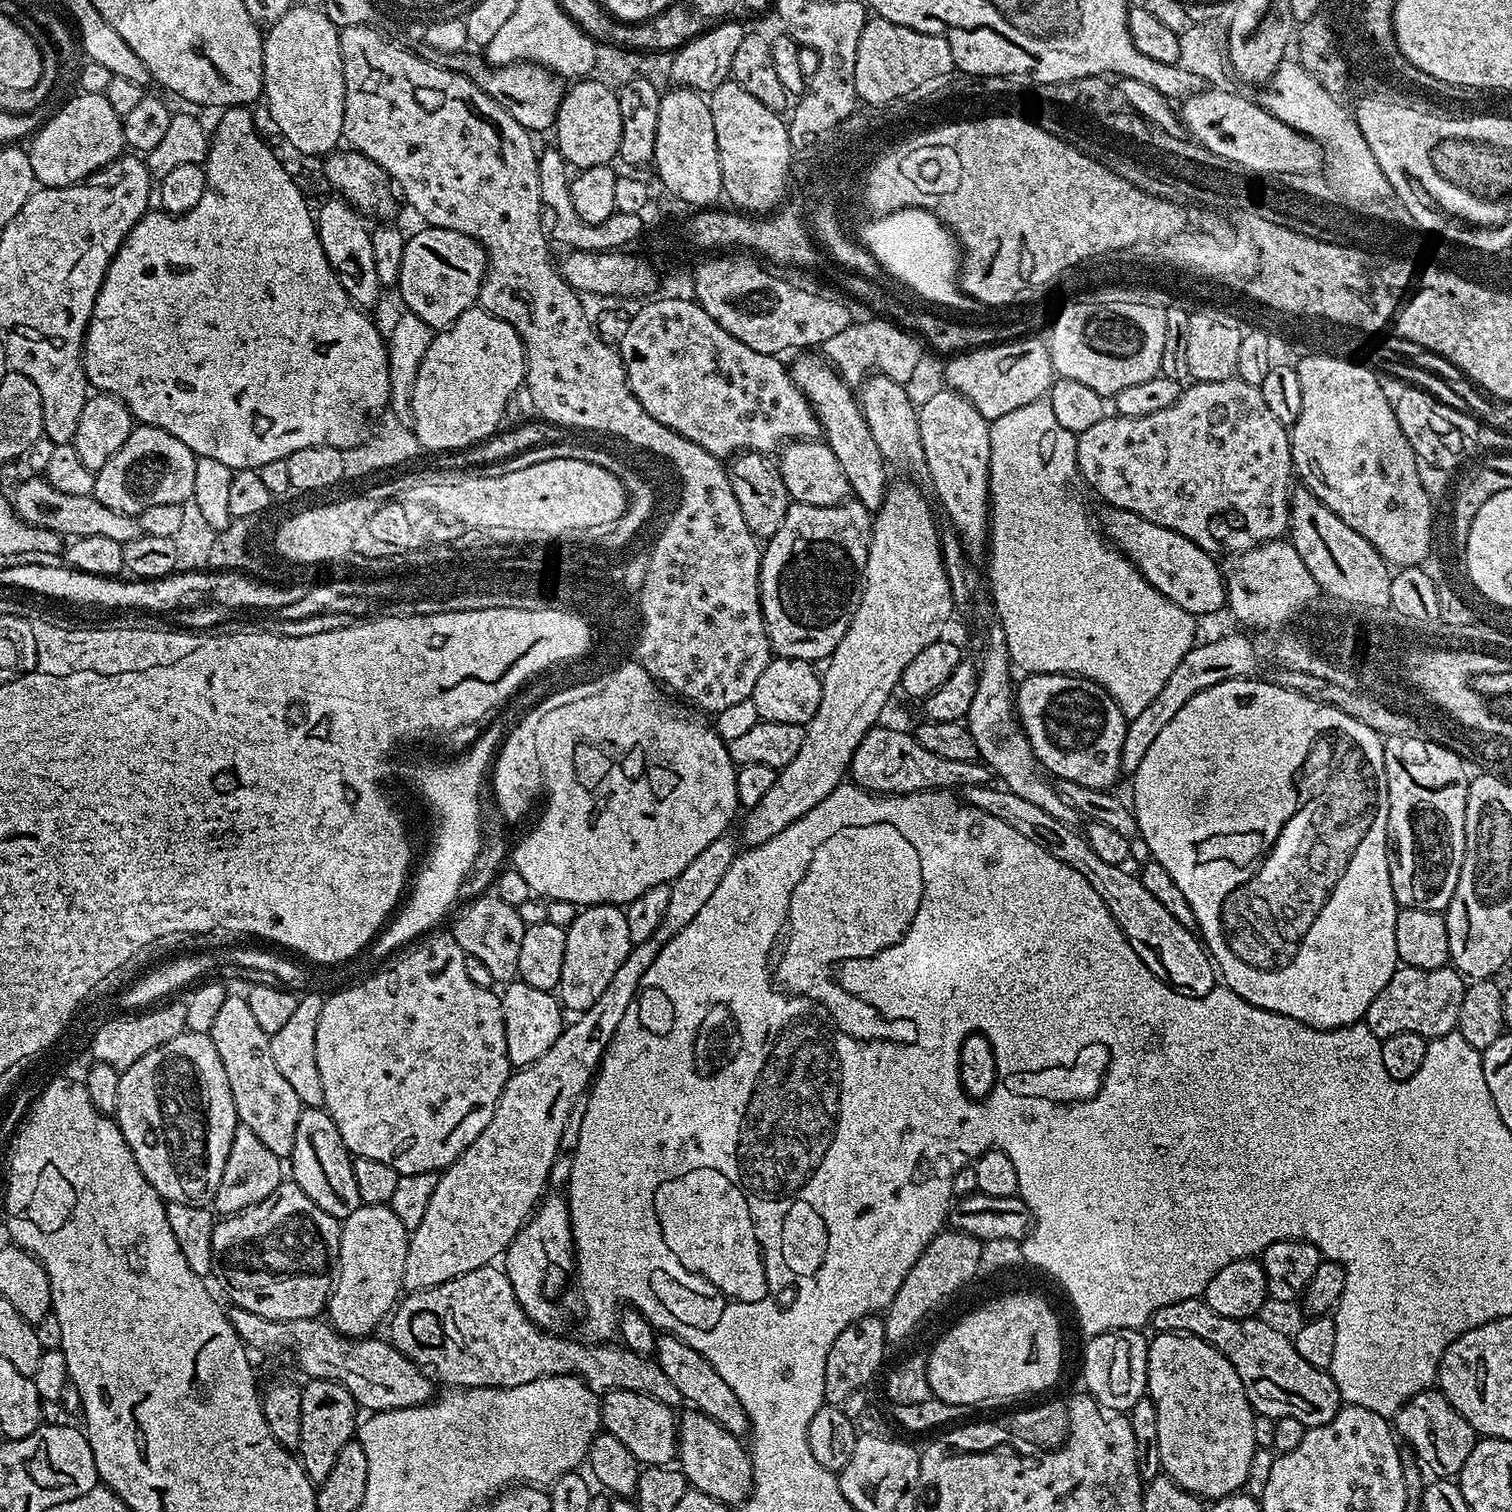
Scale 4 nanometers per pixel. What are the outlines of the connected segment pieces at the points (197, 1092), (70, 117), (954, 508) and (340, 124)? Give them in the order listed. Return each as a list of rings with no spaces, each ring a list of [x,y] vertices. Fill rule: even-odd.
[[[186,1030],[138,1058],[134,1066],[123,1069],[114,1119],[146,1182],[158,1190],[165,1202],[211,1205],[218,1182],[222,1182],[222,1170],[226,1170],[226,1158],[230,1158],[230,1144],[234,1142],[238,1121],[234,1094],[230,1094],[230,1082],[226,1082],[226,1066],[222,1066],[222,1058],[218,1058],[218,1050],[214,1050],[209,1033]]]
[[[98,94],[73,95],[68,105],[52,120],[45,123],[31,137],[30,142],[32,142],[32,148],[27,149],[30,166],[36,175],[37,185],[45,188],[61,188],[78,184],[81,180],[88,179],[89,176],[112,163],[126,148],[122,117],[114,114],[114,109],[110,107],[110,102],[106,102],[104,95],[99,96]]]
[[[949,388],[934,393],[917,409],[919,438],[926,457],[927,479],[952,519],[951,527],[969,558],[983,557],[990,544],[989,421],[959,392]]]
[[[293,6],[289,12],[282,14],[278,22],[274,22],[267,29],[264,36],[264,62],[262,65],[262,79],[264,82],[263,99],[268,100],[268,112],[272,115],[272,120],[276,123],[276,128],[288,139],[288,144],[292,148],[297,148],[304,156],[327,157],[337,151],[344,135],[344,103],[346,102],[346,82],[344,81],[344,67],[342,66],[342,46],[340,45],[340,29],[319,7],[299,7]]]

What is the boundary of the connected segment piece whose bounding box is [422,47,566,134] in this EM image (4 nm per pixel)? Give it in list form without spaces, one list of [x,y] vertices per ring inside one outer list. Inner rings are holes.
[[[425,47],[422,55],[424,59],[431,60],[433,64],[440,64],[449,68],[451,72],[461,72],[469,76],[487,96],[494,98],[529,132],[539,134],[543,128],[551,129],[556,123],[556,115],[566,91],[565,77],[544,68],[541,64],[501,64],[493,67],[487,59],[471,56],[471,51],[462,52],[436,52],[433,48]]]

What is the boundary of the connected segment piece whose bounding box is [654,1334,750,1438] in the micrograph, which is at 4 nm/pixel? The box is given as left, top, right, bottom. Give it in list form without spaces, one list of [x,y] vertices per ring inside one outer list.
[[[660,1334],[656,1337],[654,1359],[658,1366],[662,1366],[662,1371],[674,1381],[674,1386],[678,1386],[681,1401],[688,1403],[689,1400],[692,1403],[689,1405],[695,1411],[704,1412],[714,1418],[714,1422],[718,1422],[718,1426],[722,1426],[730,1434],[741,1438],[749,1435],[748,1415],[742,1402],[738,1402],[738,1394],[730,1390],[728,1383],[722,1379],[722,1374],[718,1374],[718,1370],[710,1366],[708,1359],[698,1354],[698,1350],[694,1350],[694,1346],[686,1346],[686,1342],[682,1342],[682,1338],[677,1336]]]

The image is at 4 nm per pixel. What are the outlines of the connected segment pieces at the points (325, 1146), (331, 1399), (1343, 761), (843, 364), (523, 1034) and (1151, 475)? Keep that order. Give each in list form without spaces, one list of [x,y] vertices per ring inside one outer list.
[[[301,1107],[298,1118],[298,1131],[294,1133],[294,1150],[290,1157],[292,1163],[291,1179],[321,1210],[326,1210],[335,1220],[344,1221],[361,1206],[358,1198],[358,1185],[354,1183],[353,1155],[342,1142],[338,1126],[324,1108]]]
[[[308,1380],[302,1387],[301,1433],[298,1459],[313,1485],[323,1484],[337,1464],[342,1446],[348,1444],[358,1428],[358,1405],[340,1383],[332,1380]]]
[[[1260,679],[1227,680],[1194,694],[1194,698],[1190,698],[1190,702],[1186,702],[1186,706],[1182,706],[1182,710],[1178,710],[1178,714],[1174,714],[1174,718],[1170,718],[1170,723],[1159,732],[1158,738],[1154,738],[1150,750],[1146,750],[1146,758],[1142,758],[1142,766],[1138,766],[1138,770],[1131,773],[1132,800],[1130,799],[1130,807],[1136,814],[1138,835],[1145,840],[1149,847],[1151,859],[1157,860],[1166,870],[1166,874],[1170,874],[1170,878],[1174,878],[1174,886],[1178,886],[1178,890],[1182,890],[1182,894],[1186,894],[1186,902],[1190,902],[1190,910],[1194,910],[1198,936],[1207,949],[1208,955],[1214,961],[1227,988],[1262,1010],[1289,1016],[1298,1022],[1309,1024],[1312,1028],[1348,1028],[1351,1024],[1359,1024],[1363,1021],[1366,1010],[1370,1010],[1370,1002],[1374,1002],[1378,990],[1382,990],[1382,986],[1386,986],[1386,982],[1390,982],[1390,978],[1398,967],[1396,947],[1394,946],[1394,922],[1398,905],[1394,898],[1394,890],[1390,882],[1390,866],[1388,865],[1388,779],[1384,765],[1384,740],[1370,726],[1343,713],[1334,705],[1311,701],[1310,698],[1306,698],[1290,688],[1281,688],[1279,683],[1267,684],[1266,681]]]
[[[868,318],[865,324],[853,322],[842,334],[826,338],[822,345],[822,356],[840,377],[850,386],[859,386],[869,379],[868,372],[876,371],[880,376],[894,378],[894,382],[907,385],[908,379],[920,368],[922,344],[913,333],[893,324],[887,318]]]
[[[517,978],[503,991],[500,1005],[506,1030],[506,1054],[513,1069],[519,1070],[542,1058],[542,1054],[546,1054],[546,1050],[554,1046],[554,1042],[566,1027],[566,1012],[552,992],[538,990],[538,986],[530,986],[525,980]]]
[[[1238,378],[1223,380],[1222,382],[1192,382],[1181,391],[1178,399],[1166,410],[1158,410],[1154,414],[1146,414],[1142,418],[1126,418],[1115,414],[1106,414],[1102,422],[1082,430],[1076,437],[1076,471],[1081,481],[1085,480],[1102,499],[1105,505],[1122,510],[1130,510],[1138,514],[1138,518],[1146,518],[1146,522],[1154,522],[1154,526],[1166,526],[1166,530],[1174,530],[1190,542],[1197,544],[1202,550],[1215,553],[1216,540],[1208,533],[1208,523],[1215,516],[1223,512],[1237,512],[1244,528],[1248,531],[1249,541],[1267,542],[1281,539],[1289,531],[1288,519],[1290,518],[1289,504],[1294,489],[1294,469],[1292,467],[1292,441],[1290,432],[1282,422],[1275,418],[1273,411],[1266,406],[1266,399],[1259,387],[1247,384]]]

